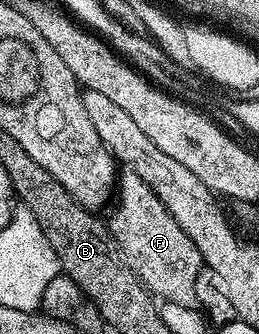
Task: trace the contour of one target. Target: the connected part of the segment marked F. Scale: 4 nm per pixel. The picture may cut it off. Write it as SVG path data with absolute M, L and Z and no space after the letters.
M122 172L115 189L115 201L116 197L117 206L113 214L107 217L107 228L121 257L129 264L129 270L141 280L154 298L182 305L185 309L194 308L197 305L193 294L195 275L199 275L203 268L199 247L187 239L187 231L175 223L171 211L167 211L159 195L155 195L155 191L151 191L151 187L143 183L139 175Z

